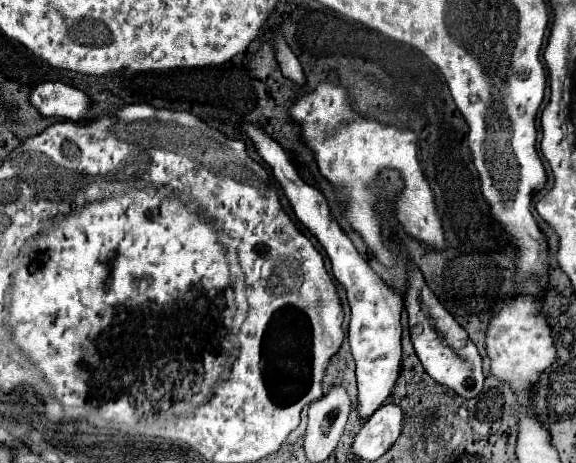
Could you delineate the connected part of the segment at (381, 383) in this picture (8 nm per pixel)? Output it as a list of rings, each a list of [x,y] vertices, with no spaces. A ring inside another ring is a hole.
[[[237,122],[237,130],[243,130],[253,146],[257,148],[259,156],[271,166],[273,178],[279,182],[283,188],[297,220],[317,236],[321,246],[325,248],[327,256],[331,258],[333,264],[333,274],[339,284],[343,284],[347,292],[347,300],[351,306],[351,324],[349,324],[349,346],[353,352],[353,358],[357,362],[357,384],[359,384],[359,414],[361,418],[369,418],[381,404],[387,402],[391,396],[391,390],[395,386],[395,380],[399,376],[399,366],[401,366],[401,322],[399,314],[403,308],[401,294],[393,292],[391,288],[385,286],[385,282],[369,268],[365,258],[357,252],[357,248],[351,244],[347,234],[339,228],[335,218],[329,212],[329,204],[325,196],[315,190],[313,186],[305,184],[301,176],[297,174],[295,166],[283,152],[283,148],[269,136],[265,134],[259,126],[251,122]]]

